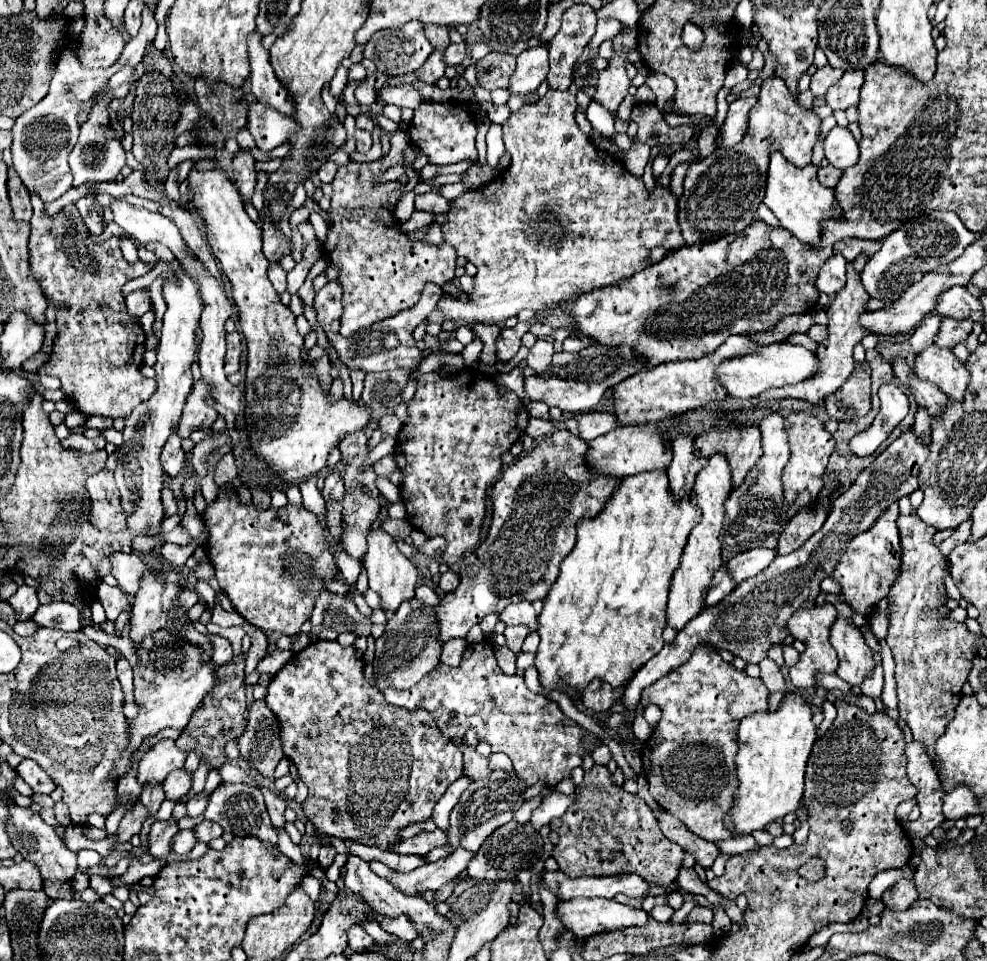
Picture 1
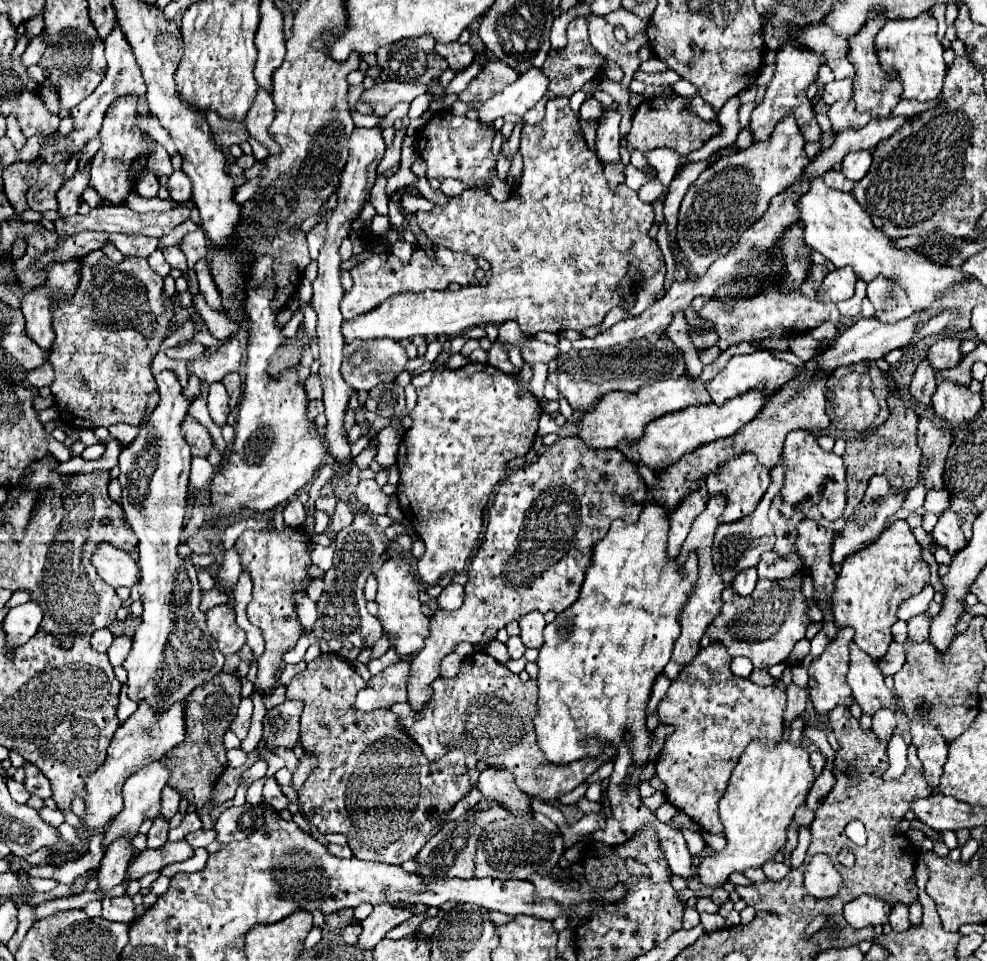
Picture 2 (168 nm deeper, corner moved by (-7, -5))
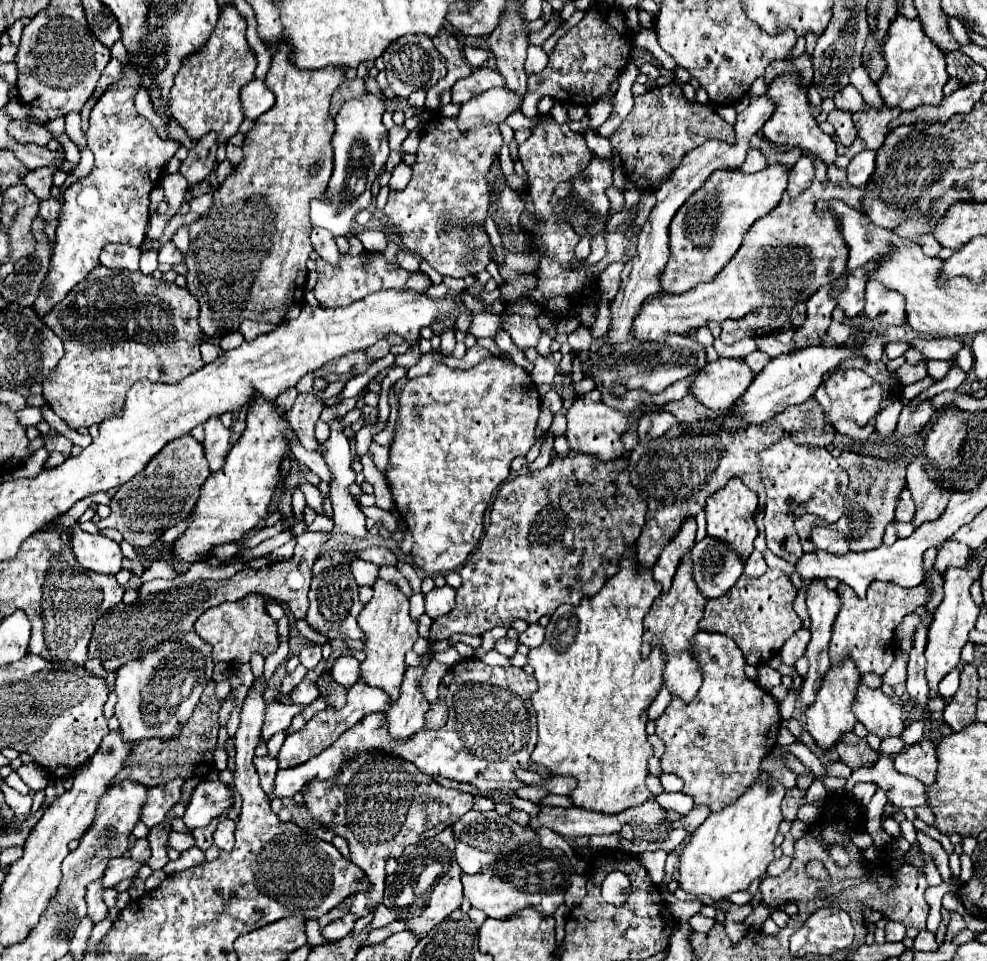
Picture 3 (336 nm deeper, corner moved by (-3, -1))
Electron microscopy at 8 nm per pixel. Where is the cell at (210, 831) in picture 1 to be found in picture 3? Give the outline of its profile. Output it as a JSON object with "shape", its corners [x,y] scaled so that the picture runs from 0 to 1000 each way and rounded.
{"shape":[[[174,865],[170,875],[172,875],[172,879],[174,879],[178,886],[188,886],[188,883],[197,881],[197,869],[195,869],[195,867],[180,867],[180,865]]]}

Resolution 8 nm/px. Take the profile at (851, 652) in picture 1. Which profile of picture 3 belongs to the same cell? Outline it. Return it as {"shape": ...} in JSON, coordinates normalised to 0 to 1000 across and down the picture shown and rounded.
{"shape":[[[873,707],[869,709],[869,719],[863,736],[867,748],[890,767],[910,767],[916,759],[914,734],[906,732],[900,723],[896,723],[894,717],[883,717],[875,713]]]}

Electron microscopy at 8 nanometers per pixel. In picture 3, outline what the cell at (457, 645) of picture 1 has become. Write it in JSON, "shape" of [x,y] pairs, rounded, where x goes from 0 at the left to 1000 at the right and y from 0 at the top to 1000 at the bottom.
{"shape":[[[438,688],[432,694],[432,700],[426,707],[426,713],[428,713],[428,719],[430,719],[430,723],[432,723],[432,727],[436,732],[442,732],[444,729],[444,713],[446,713],[446,709],[448,709],[448,704],[452,700],[454,700],[454,694],[448,692],[446,688]]]}

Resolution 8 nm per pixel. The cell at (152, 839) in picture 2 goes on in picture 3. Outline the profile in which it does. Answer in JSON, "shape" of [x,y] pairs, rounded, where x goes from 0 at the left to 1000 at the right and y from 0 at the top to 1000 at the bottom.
{"shape":[[[146,871],[146,873],[138,873],[134,886],[132,886],[132,892],[134,894],[140,894],[140,896],[148,896],[152,892],[152,875]]]}

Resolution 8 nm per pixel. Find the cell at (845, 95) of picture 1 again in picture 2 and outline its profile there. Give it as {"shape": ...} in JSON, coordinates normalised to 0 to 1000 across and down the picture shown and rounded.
{"shape":[[[849,105],[847,109],[841,111],[839,122],[841,122],[843,134],[847,138],[853,138],[857,134],[871,134],[871,132],[875,132],[879,128],[879,122],[875,122],[875,118],[867,118],[865,105],[861,105],[861,107]]]}

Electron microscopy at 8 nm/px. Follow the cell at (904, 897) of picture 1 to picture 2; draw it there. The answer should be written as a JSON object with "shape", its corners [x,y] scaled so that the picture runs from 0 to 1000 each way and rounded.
{"shape":[[[906,942],[906,944],[904,944],[902,965],[904,965],[904,969],[908,969],[908,971],[914,971],[914,969],[918,969],[918,967],[922,965],[920,944],[918,944],[918,942]]]}

